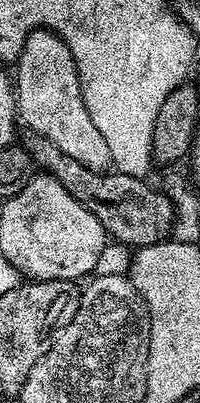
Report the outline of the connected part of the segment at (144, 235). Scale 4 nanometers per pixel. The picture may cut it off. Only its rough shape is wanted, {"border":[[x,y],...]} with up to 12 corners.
{"border":[[29,132],[32,164],[124,245],[170,237],[163,188],[91,169]]}

